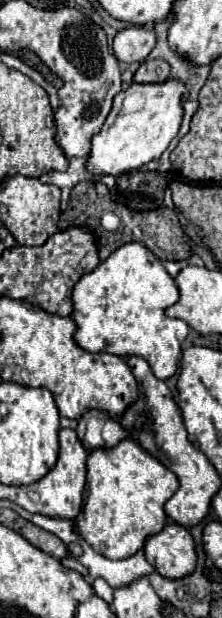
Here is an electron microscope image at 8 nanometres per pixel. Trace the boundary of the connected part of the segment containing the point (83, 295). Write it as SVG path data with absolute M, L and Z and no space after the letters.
M130 242L120 246L108 260L100 262L92 272L84 274L74 290L72 290L72 318L76 322L74 340L80 348L88 352L110 352L116 356L140 356L144 358L154 376L160 380L166 380L176 374L178 360L182 352L182 342L188 336L188 324L176 318L168 318L164 310L172 306L178 300L178 288L174 284L174 278L164 270L164 266L158 262L158 258L140 242Z

